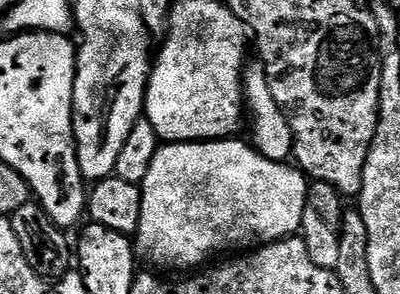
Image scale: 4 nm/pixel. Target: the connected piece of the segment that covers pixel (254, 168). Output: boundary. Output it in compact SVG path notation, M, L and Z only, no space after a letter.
M230 137L160 145L153 156L153 164L149 164L149 172L141 183L141 220L133 242L142 257L144 254L155 266L172 266L175 270L190 271L192 268L202 267L216 256L223 256L240 248L258 248L268 242L279 242L282 238L300 233L303 217L309 208L308 175L286 161L267 158L254 145L247 143L246 146L243 142L235 141L239 140Z

